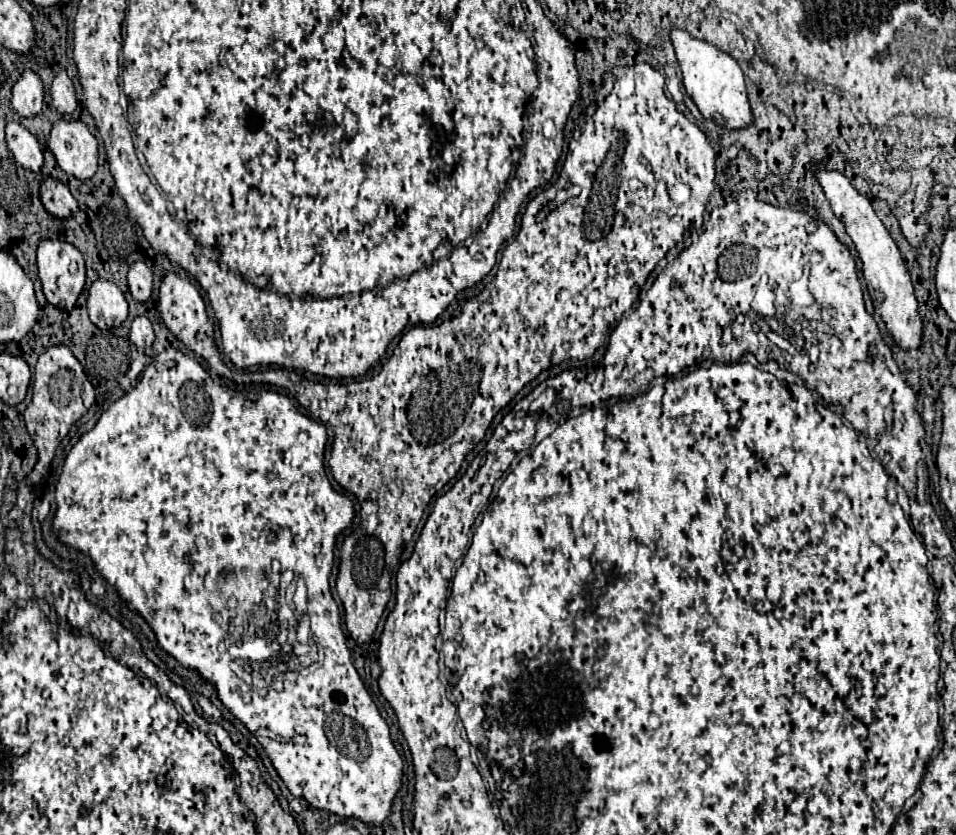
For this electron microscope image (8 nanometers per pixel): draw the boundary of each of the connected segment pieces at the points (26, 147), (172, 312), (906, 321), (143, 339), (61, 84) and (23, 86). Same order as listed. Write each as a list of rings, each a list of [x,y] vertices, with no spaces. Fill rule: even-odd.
[[[10,122],[6,126],[6,140],[16,162],[22,164],[26,170],[32,170],[38,174],[44,164],[44,156],[38,140],[22,124],[16,124],[16,122]]]
[[[168,272],[160,284],[160,298],[158,298],[158,308],[160,308],[160,316],[162,316],[162,322],[166,324],[166,328],[176,336],[176,340],[180,340],[188,350],[196,352],[198,356],[202,356],[210,370],[220,374],[220,364],[218,364],[218,358],[220,358],[220,352],[216,348],[216,342],[214,342],[214,326],[206,314],[206,306],[204,306],[204,300],[198,292],[196,286],[190,284],[190,280],[186,278],[180,278],[178,274],[174,272]]]
[[[820,164],[820,166],[816,166],[816,176],[818,176],[820,186],[824,188],[826,198],[832,204],[834,214],[846,226],[846,232],[852,238],[852,242],[860,254],[860,260],[864,264],[862,270],[864,270],[864,278],[868,282],[868,292],[870,292],[874,310],[880,314],[882,322],[886,324],[886,330],[894,338],[894,344],[900,346],[902,350],[920,348],[922,346],[922,320],[918,314],[918,302],[914,296],[910,274],[906,270],[906,264],[904,264],[890,232],[876,216],[870,200],[864,198],[862,194],[858,194],[858,190],[850,184],[850,180],[844,174],[840,174],[836,170],[826,170]]]
[[[138,316],[130,328],[130,340],[140,348],[150,348],[154,344],[154,330],[146,316]]]
[[[60,72],[54,82],[52,82],[52,106],[60,112],[60,114],[72,114],[78,106],[76,102],[76,94],[74,94],[74,84],[68,78],[66,72]]]
[[[24,72],[22,78],[16,82],[12,100],[10,100],[14,112],[22,118],[32,118],[40,114],[44,104],[44,86],[42,80],[34,72]]]

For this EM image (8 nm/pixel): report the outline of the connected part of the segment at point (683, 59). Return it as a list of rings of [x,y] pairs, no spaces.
[[[672,30],[672,44],[676,50],[676,58],[682,70],[682,80],[688,96],[698,106],[700,114],[706,120],[714,120],[716,124],[728,128],[728,130],[742,130],[754,124],[754,116],[750,110],[750,102],[746,96],[746,82],[744,74],[738,66],[738,62],[726,54],[720,52],[716,46],[708,42],[700,42],[692,38],[684,30]]]

